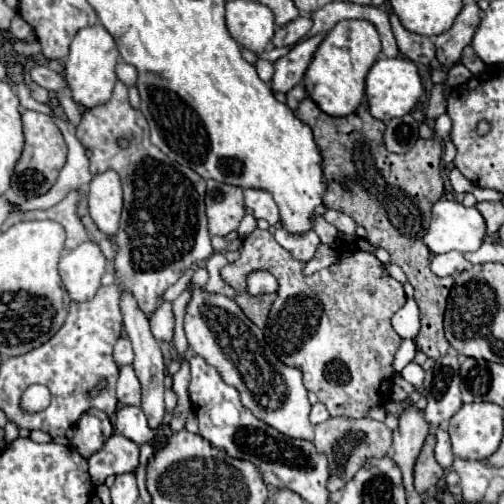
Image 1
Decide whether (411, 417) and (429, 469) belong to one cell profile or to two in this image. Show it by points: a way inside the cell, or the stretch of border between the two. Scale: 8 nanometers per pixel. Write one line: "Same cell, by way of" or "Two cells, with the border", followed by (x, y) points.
Two cells, with the border (416, 493), (414, 487), (414, 467), (428, 435), (431, 434)

